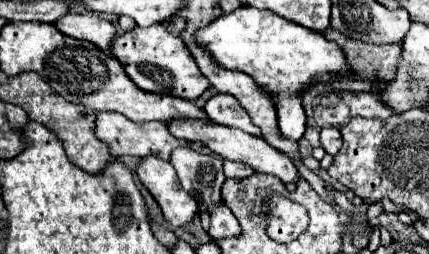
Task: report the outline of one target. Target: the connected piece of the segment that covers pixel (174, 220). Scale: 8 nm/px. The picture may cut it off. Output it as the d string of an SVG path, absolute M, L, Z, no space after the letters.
M145 156L137 164L137 178L157 200L165 220L173 228L185 226L197 214L195 198L181 188L177 172L169 162L153 156Z

